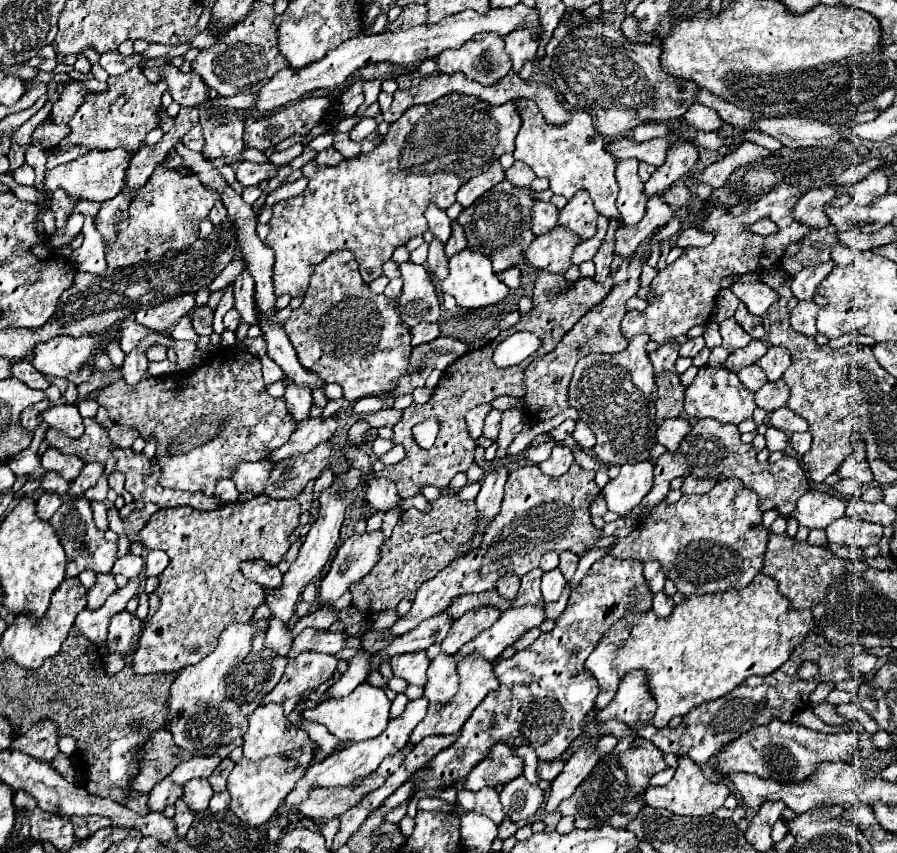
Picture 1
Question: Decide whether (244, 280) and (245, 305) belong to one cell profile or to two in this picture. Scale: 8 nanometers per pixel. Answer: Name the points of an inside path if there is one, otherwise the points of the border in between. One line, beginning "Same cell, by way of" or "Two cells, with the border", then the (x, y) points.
Same cell, by way of (247, 293)

